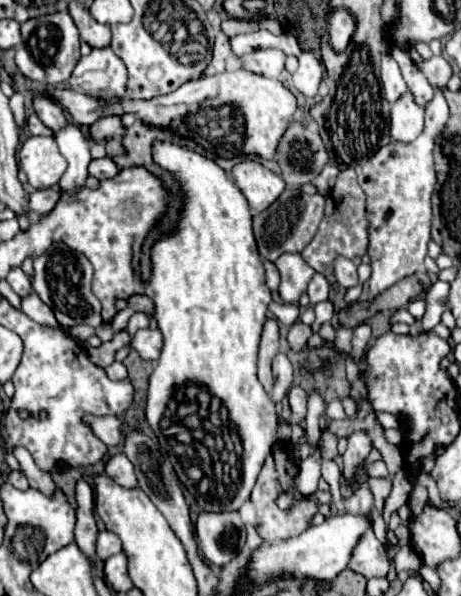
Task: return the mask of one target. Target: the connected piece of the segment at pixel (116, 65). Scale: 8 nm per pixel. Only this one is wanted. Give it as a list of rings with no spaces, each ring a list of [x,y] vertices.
[[[111,47],[105,49],[93,49],[87,57],[81,57],[73,77],[71,77],[71,87],[75,89],[75,79],[79,75],[83,75],[85,71],[97,71],[101,69],[107,77],[109,77],[109,89],[105,91],[105,101],[113,101],[113,99],[123,99],[125,97],[125,83],[127,83],[127,69],[123,65],[123,61],[111,51]]]

